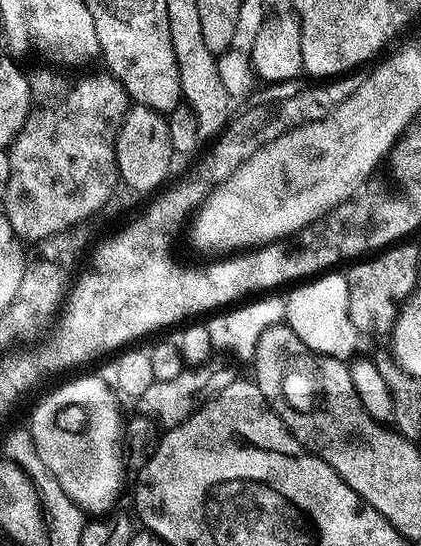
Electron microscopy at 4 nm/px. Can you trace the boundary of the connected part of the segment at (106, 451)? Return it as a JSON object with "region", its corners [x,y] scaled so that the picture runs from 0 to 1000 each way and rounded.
{"region":[[[185,690],[152,700],[83,745],[67,773],[105,855],[207,943],[259,941],[290,903],[295,764],[290,771],[280,758],[273,714],[245,698],[233,690]]]}

